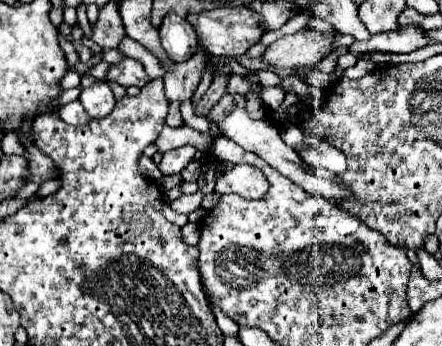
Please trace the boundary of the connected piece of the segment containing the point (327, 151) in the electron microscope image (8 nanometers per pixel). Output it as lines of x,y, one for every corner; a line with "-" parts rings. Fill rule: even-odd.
320,143
316,147
310,147
310,149
304,149
302,151
302,161
310,167
324,167
336,175
344,173
348,169
346,165
346,155
342,155
340,149
336,149
334,145
330,143

